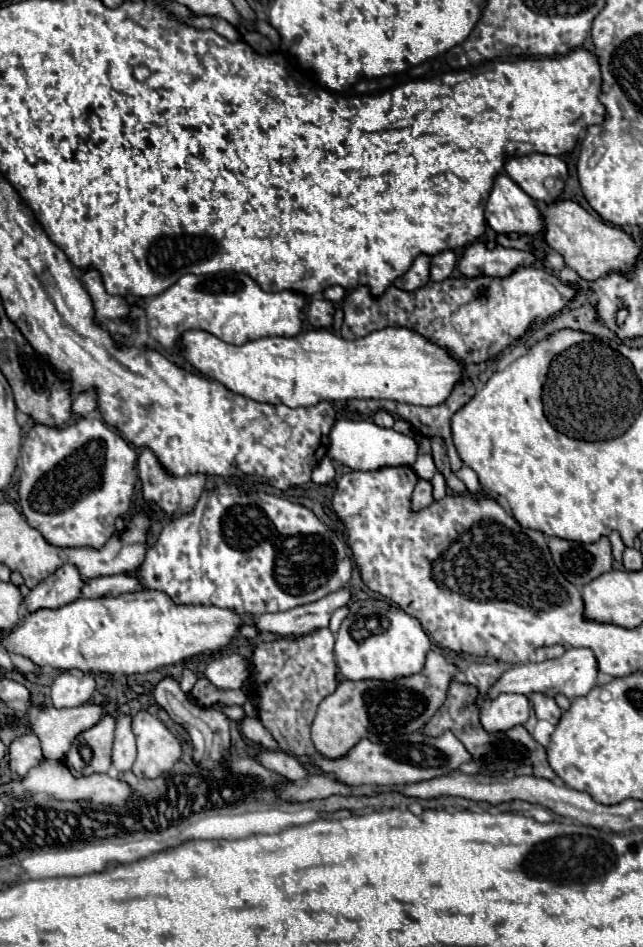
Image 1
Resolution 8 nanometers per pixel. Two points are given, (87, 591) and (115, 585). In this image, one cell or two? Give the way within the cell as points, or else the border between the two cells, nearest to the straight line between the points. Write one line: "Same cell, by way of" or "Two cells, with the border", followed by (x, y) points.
Same cell, by way of (101, 587)

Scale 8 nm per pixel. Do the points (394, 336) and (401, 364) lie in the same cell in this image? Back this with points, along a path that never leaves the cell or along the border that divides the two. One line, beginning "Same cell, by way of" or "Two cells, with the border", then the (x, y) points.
Same cell, by way of (388, 356)

